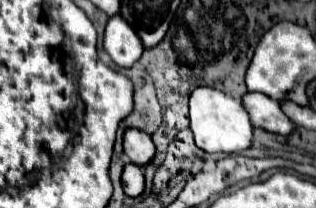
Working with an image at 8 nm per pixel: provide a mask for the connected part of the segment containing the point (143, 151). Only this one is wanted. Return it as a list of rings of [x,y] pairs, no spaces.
[[[128,129],[124,135],[124,153],[130,157],[134,165],[148,165],[156,153],[152,137],[138,129]]]

